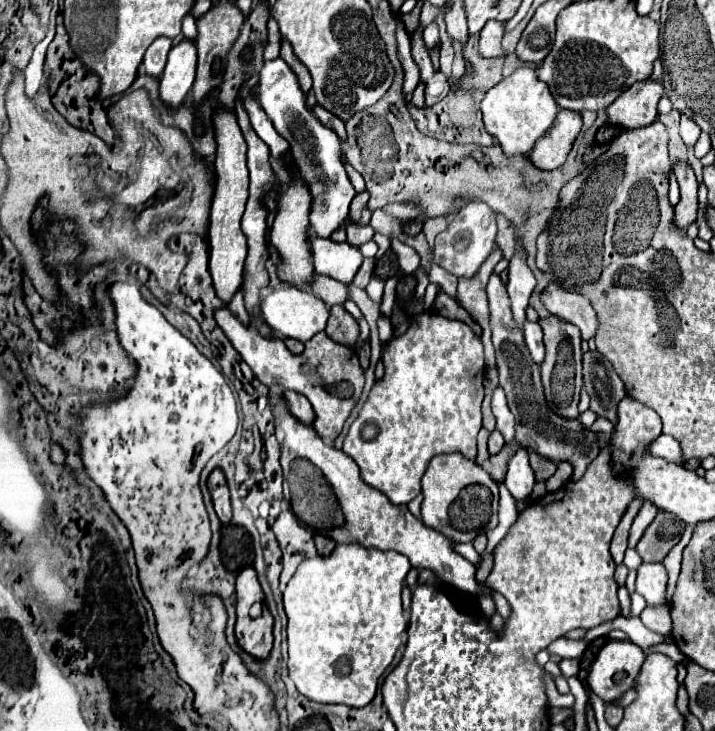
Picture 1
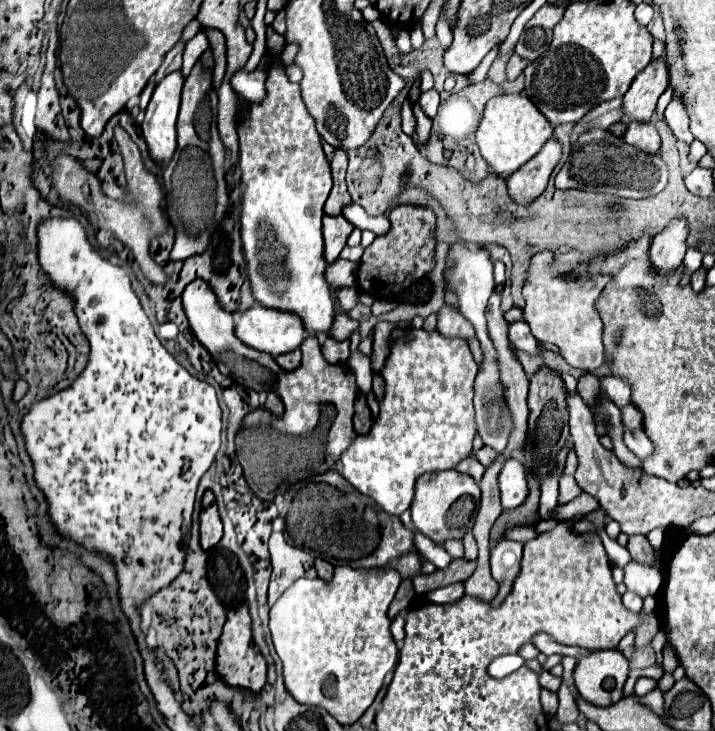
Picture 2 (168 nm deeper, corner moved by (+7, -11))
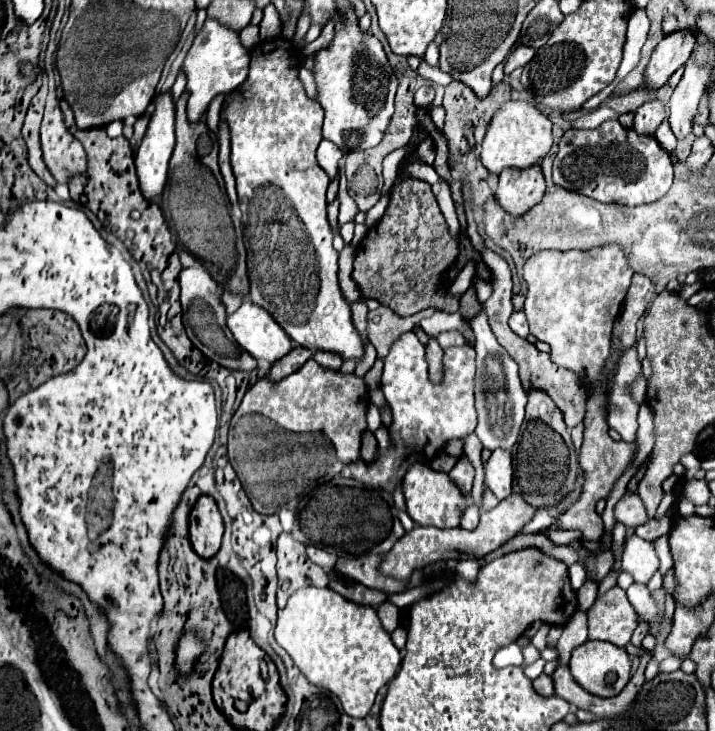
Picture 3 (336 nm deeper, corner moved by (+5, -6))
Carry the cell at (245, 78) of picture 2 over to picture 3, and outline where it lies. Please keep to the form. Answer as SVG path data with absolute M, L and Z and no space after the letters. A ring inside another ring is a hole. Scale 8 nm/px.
M206 17L204 25L196 31L194 43L188 49L182 63L182 71L186 75L186 91L188 91L186 111L190 123L202 123L206 119L206 109L210 101L216 95L234 91L234 87L238 87L242 79L246 79L248 59L250 59L248 51L238 41L238 31L218 23L218 19Z

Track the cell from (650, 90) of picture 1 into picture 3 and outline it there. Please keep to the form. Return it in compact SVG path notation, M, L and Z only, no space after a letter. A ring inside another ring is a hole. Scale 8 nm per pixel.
M680 29L680 31L668 33L652 53L652 59L646 67L644 85L650 89L664 85L670 79L670 75L680 65L686 63L694 45L696 45L696 37L692 29Z

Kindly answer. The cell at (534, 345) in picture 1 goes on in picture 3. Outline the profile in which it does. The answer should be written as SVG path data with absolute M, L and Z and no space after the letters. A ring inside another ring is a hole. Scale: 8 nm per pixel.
M514 311L510 317L510 327L516 335L520 337L528 337L528 323L526 323L526 315L524 311Z

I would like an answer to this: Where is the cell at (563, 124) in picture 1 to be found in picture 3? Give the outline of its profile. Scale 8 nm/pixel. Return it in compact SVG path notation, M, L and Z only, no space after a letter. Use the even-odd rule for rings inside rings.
M530 167L530 171L502 171L498 175L496 201L514 217L522 217L544 195L544 177L540 167Z

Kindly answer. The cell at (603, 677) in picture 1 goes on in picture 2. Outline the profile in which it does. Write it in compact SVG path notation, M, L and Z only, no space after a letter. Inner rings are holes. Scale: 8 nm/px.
M596 650L578 660L574 684L586 702L610 706L622 698L628 666L628 658L620 650Z

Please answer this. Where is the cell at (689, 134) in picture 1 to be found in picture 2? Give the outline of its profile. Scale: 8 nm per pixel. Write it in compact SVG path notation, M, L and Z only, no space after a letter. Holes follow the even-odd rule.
M672 100L664 112L664 118L668 122L668 126L672 128L674 136L686 144L692 144L694 136L690 132L690 120L688 120L688 114L684 112L684 104L680 104L680 100Z

